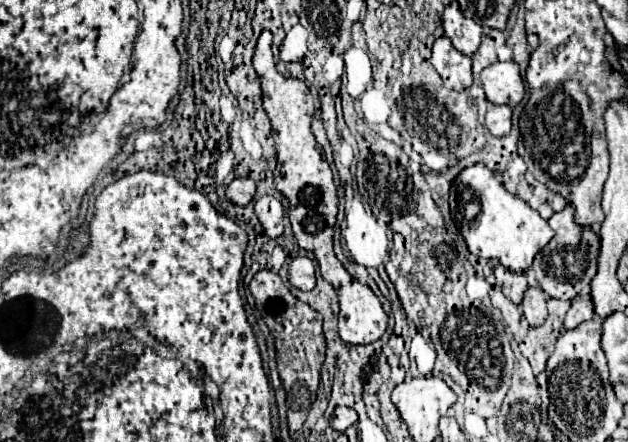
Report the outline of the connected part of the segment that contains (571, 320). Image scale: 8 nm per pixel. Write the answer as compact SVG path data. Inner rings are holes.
M580 294L576 300L572 300L572 306L566 314L564 326L566 328L576 328L578 324L592 320L594 318L594 310L592 310L592 296L590 294Z

